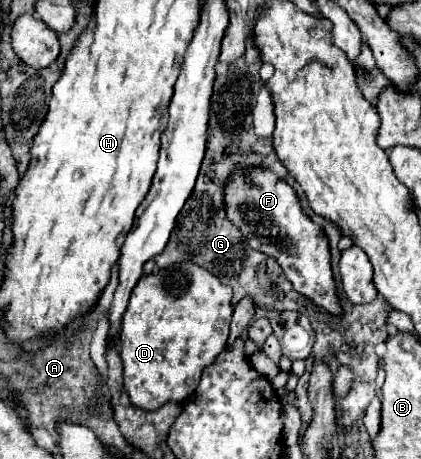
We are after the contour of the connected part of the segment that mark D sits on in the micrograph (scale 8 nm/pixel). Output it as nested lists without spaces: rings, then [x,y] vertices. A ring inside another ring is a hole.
[[[192,262],[156,268],[154,274],[144,274],[140,282],[136,282],[120,328],[124,388],[134,406],[140,406],[142,410],[158,410],[164,402],[184,402],[194,394],[204,368],[212,366],[218,354],[222,354],[226,348],[232,320],[230,300],[232,288],[224,286],[214,274]]]

